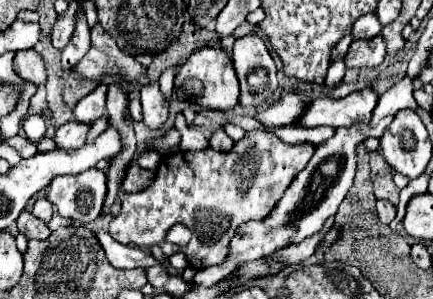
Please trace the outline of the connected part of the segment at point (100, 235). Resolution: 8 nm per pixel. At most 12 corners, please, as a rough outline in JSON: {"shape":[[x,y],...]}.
{"shape":[[107,230],[97,240],[113,268],[149,268],[159,262],[147,250],[119,244]]}

